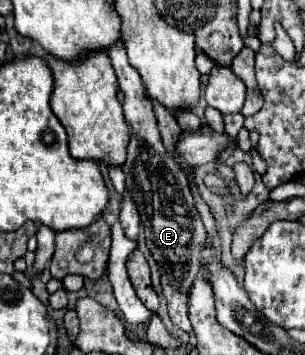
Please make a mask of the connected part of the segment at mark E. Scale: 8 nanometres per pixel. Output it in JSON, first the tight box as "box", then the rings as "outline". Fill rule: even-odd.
{"box":[107,42,207,332],"outline":[[[115,42],[107,48],[107,54],[113,62],[113,70],[119,80],[119,88],[125,92],[125,122],[129,126],[129,146],[127,146],[127,160],[123,164],[125,174],[125,190],[131,194],[141,224],[145,230],[147,248],[151,250],[153,258],[161,266],[161,284],[163,284],[163,296],[167,298],[167,310],[175,326],[183,328],[185,332],[191,332],[191,322],[187,316],[187,290],[191,288],[191,282],[195,280],[199,272],[199,242],[207,238],[205,226],[201,222],[199,212],[195,210],[193,196],[189,190],[189,182],[185,178],[185,172],[181,166],[167,154],[161,134],[157,130],[153,108],[147,100],[147,94],[143,90],[141,76],[133,70],[133,66],[127,60],[123,42]]]}

